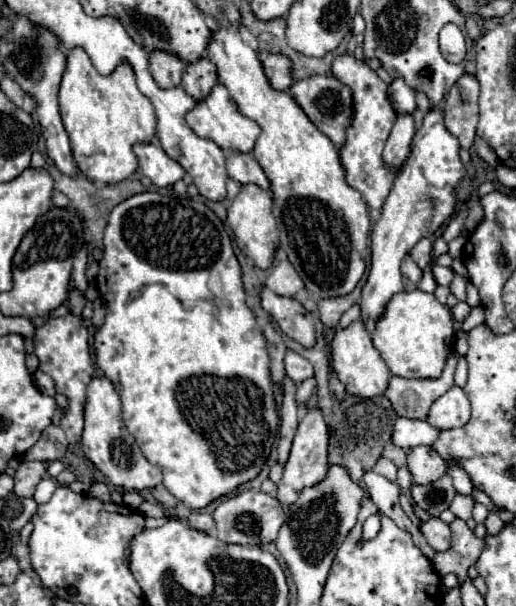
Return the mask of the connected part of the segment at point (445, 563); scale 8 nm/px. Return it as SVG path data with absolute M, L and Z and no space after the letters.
M455 519L449 527L451 527L451 547L445 553L435 555L435 569L453 571L463 583L469 578L468 569L475 565L477 557L485 547L485 541L475 537L475 533L461 519Z

